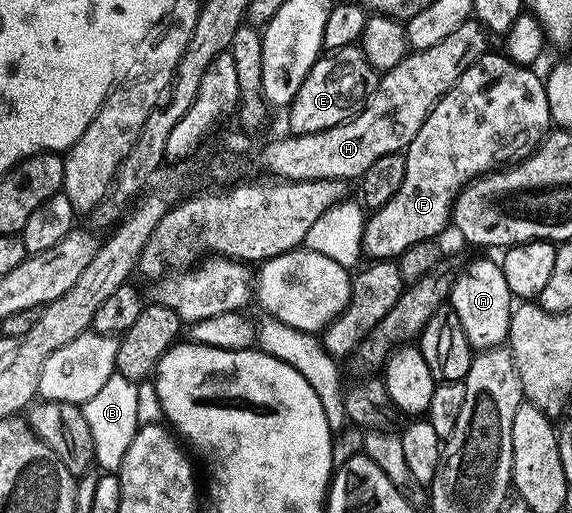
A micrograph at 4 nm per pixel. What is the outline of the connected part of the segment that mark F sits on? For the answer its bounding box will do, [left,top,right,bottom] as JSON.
[362,52,552,260]

